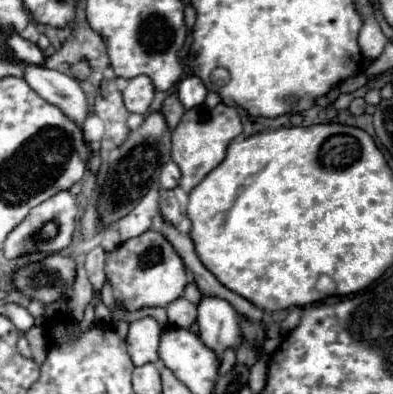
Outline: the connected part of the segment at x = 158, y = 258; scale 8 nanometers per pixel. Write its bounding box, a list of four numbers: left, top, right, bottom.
[105,230,189,312]

